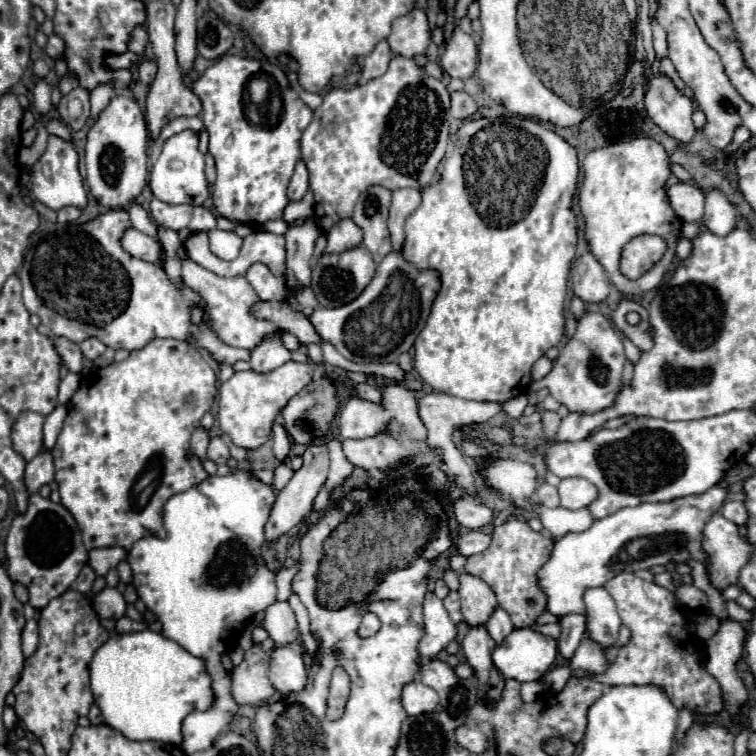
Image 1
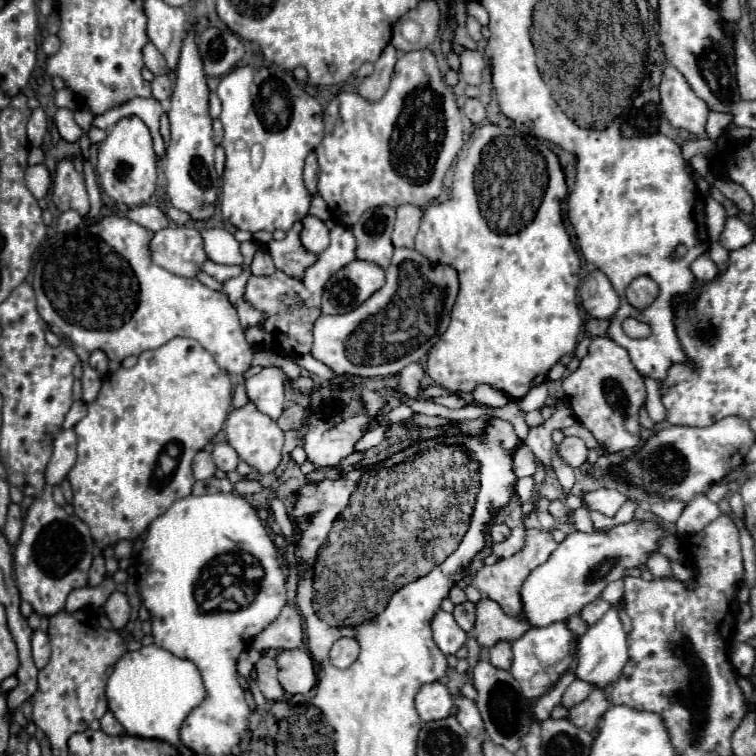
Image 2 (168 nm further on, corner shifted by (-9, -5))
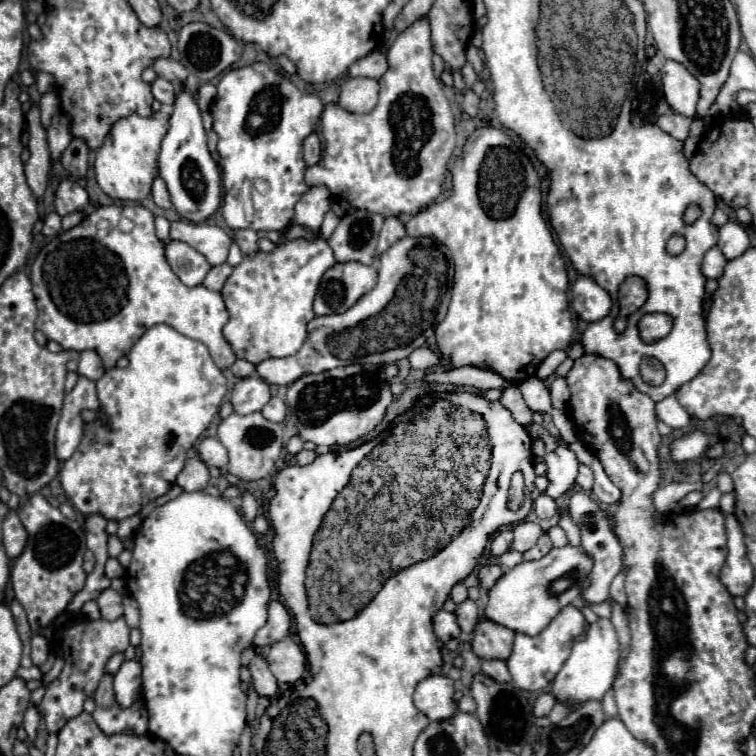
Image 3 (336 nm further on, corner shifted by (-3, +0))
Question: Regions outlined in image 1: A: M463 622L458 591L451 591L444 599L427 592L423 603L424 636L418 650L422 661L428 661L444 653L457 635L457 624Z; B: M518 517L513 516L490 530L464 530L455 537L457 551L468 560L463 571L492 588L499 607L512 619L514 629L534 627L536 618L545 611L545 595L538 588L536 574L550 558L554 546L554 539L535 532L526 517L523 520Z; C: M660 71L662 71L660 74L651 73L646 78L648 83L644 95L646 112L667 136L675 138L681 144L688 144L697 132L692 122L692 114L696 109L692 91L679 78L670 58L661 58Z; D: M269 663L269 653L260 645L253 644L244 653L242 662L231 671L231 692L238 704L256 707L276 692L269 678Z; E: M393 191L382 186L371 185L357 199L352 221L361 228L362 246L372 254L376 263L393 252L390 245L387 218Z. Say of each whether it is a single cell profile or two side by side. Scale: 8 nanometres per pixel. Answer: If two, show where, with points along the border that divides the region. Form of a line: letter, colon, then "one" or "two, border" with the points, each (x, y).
A: two, border (443, 599), (443, 607), (456, 624)
B: two, border (490, 530), (491, 540), (487, 548), (467, 557)
C: two, border (662, 72), (684, 94), (692, 99)
D: one
E: one

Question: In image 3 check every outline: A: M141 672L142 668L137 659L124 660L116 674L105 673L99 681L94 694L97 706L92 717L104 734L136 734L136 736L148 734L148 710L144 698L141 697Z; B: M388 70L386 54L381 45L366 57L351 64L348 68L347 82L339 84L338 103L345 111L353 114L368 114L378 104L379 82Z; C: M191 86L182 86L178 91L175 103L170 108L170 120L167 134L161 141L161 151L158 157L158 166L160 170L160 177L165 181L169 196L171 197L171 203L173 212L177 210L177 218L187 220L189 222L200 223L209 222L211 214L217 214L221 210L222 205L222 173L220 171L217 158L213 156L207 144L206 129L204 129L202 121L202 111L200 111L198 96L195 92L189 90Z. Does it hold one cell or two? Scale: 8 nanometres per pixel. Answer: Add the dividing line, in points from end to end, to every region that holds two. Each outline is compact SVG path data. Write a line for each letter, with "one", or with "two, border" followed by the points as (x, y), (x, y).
A: two, border (113, 675), (112, 687), (115, 700), (122, 707), (128, 706), (140, 696)
B: two, border (347, 76), (373, 77), (377, 81)
C: one

